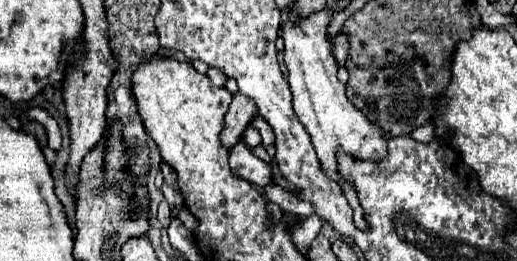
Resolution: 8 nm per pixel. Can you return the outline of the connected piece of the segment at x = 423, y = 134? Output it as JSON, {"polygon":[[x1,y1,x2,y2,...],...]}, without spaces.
{"polygon":[[428,122,426,126,416,128,416,130,412,132,412,138,414,138,414,140,420,140,420,142,430,142,430,140,436,138,436,126,434,126,432,122]]}

